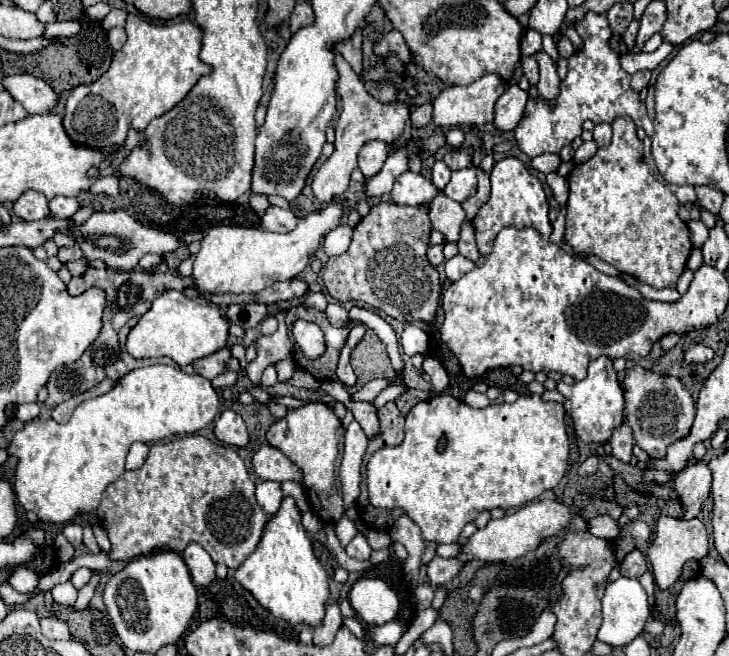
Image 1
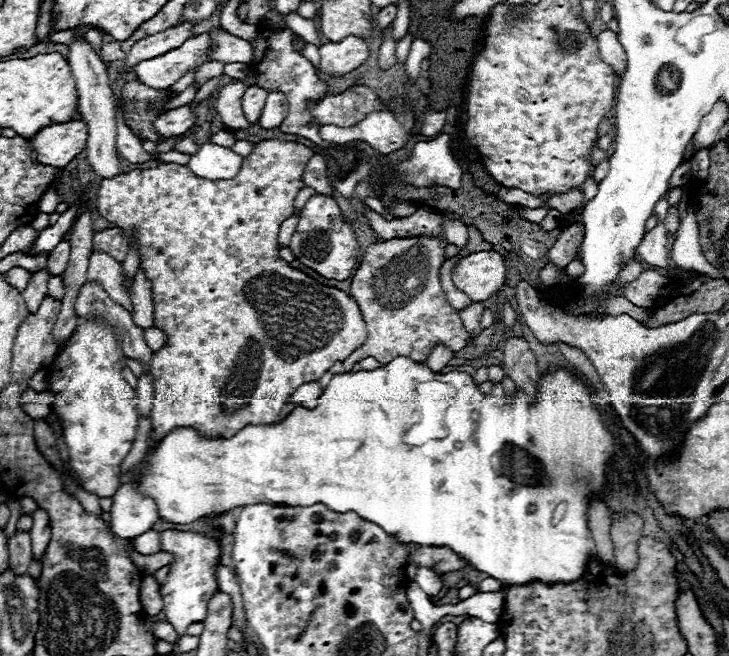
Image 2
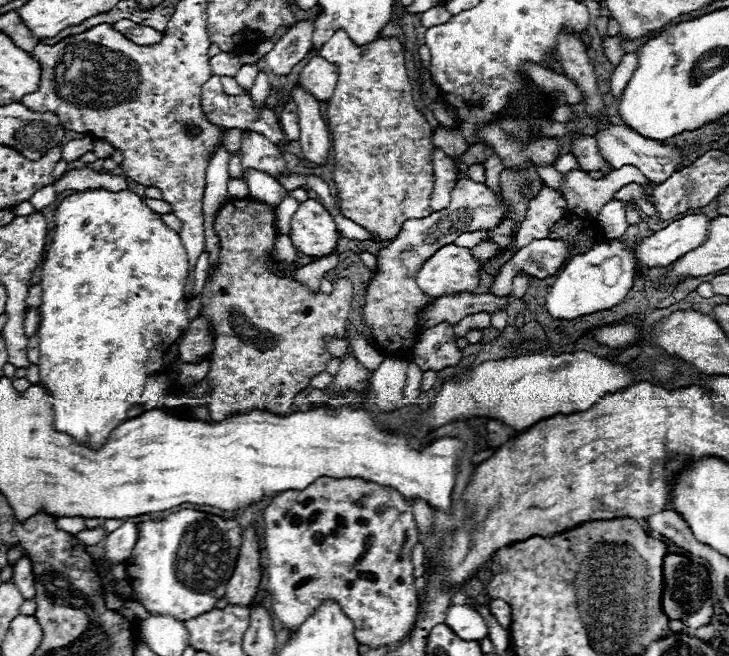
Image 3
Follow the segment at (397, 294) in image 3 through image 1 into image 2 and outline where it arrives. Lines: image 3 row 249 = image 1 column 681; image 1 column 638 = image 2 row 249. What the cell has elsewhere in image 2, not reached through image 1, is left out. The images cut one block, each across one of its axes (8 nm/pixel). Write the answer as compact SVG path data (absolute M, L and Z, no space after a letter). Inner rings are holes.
M412 236L392 238L366 248L362 264L352 278L350 296L360 306L368 328L368 338L342 362L346 372L368 356L376 358L380 364L388 364L398 356L426 364L436 344L444 344L452 352L458 352L468 344L466 328L458 312L450 306L440 284L440 266L444 262L446 246L446 238ZM372 334L378 342L376 346L382 348L372 348Z

